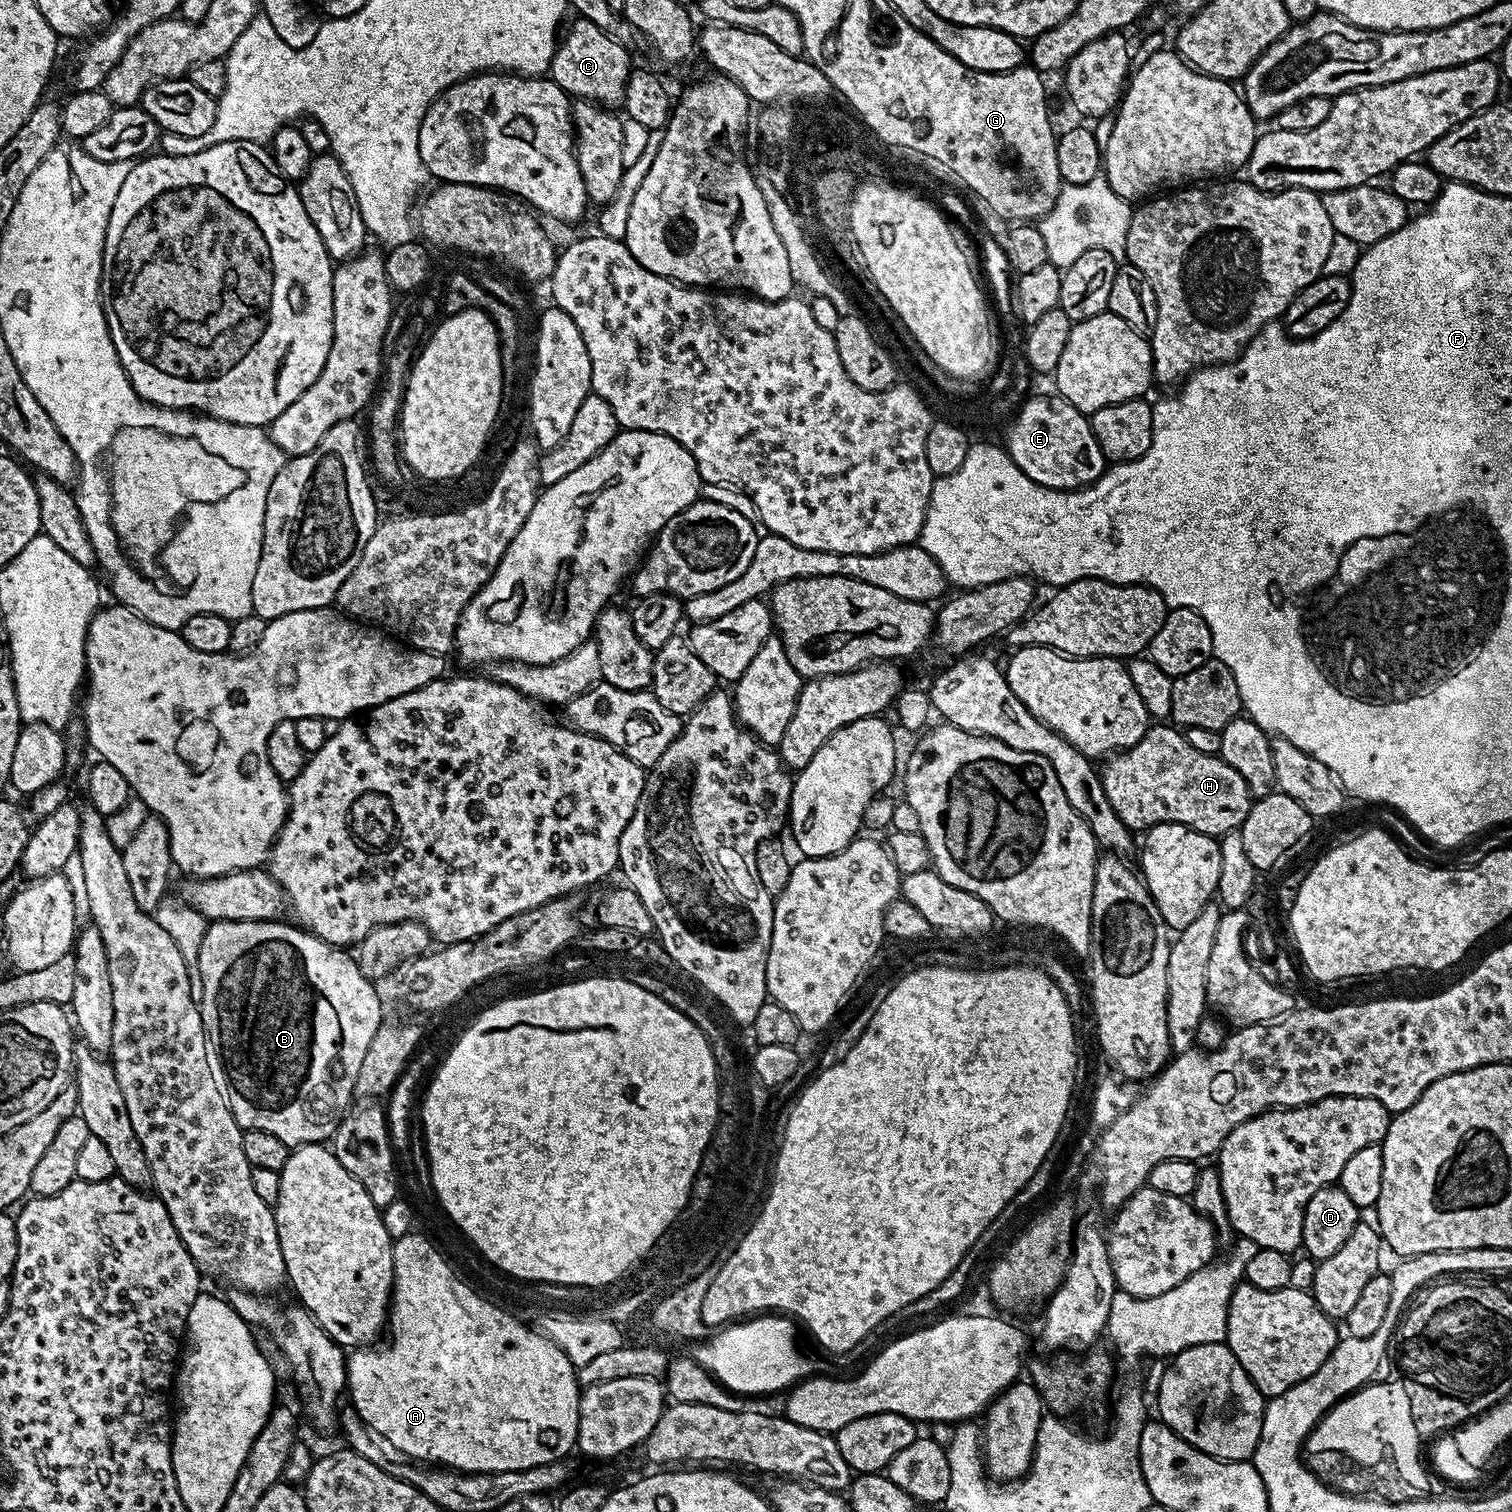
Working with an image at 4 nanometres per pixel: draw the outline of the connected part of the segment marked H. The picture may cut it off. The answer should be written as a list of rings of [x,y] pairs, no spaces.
[[[1164,722],[1153,723],[1135,746],[1115,753],[1108,762],[1100,772],[1100,781],[1106,790],[1106,798],[1110,798],[1110,806],[1114,806],[1114,814],[1122,818],[1129,830],[1147,830],[1156,824],[1184,824],[1207,836],[1219,838],[1227,832],[1237,831],[1252,809],[1252,791],[1234,766],[1226,766],[1219,754],[1202,754],[1202,750],[1190,746],[1179,727]]]

